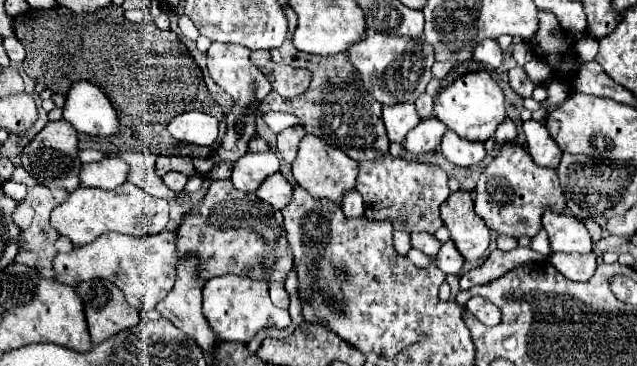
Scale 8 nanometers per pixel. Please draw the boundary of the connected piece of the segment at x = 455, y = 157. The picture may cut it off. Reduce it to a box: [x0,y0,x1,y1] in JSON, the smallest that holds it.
[440,129,486,167]

